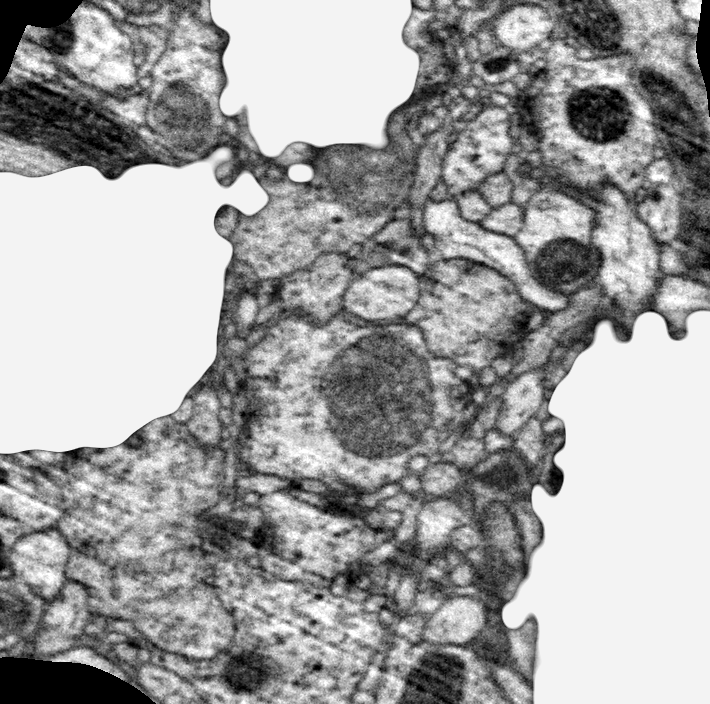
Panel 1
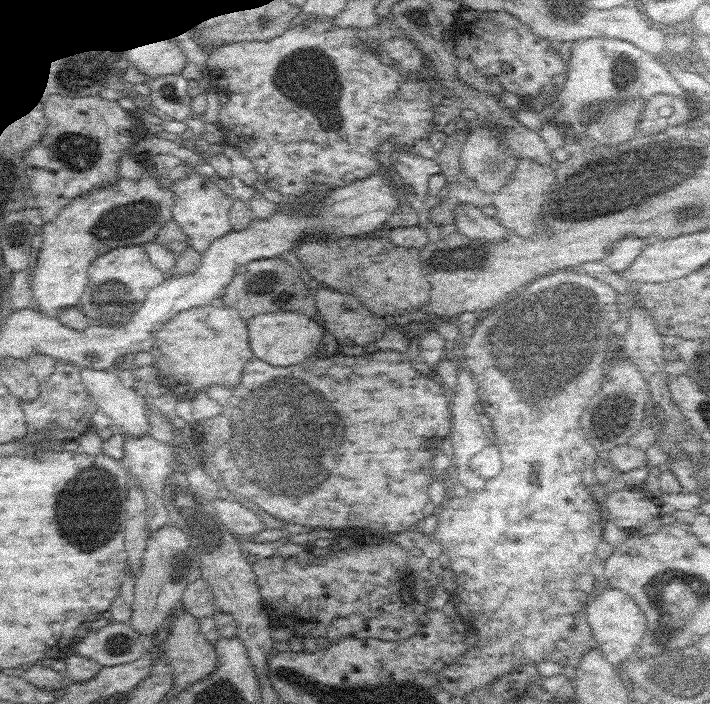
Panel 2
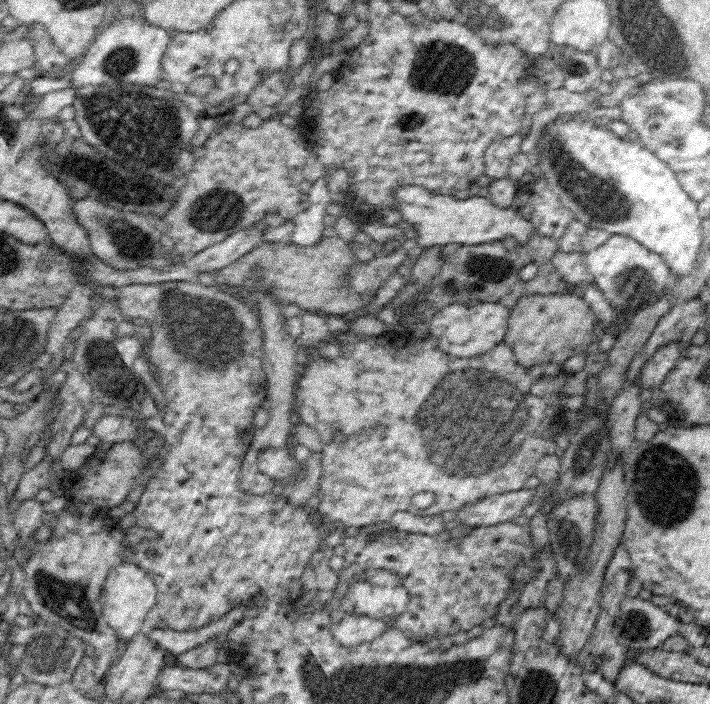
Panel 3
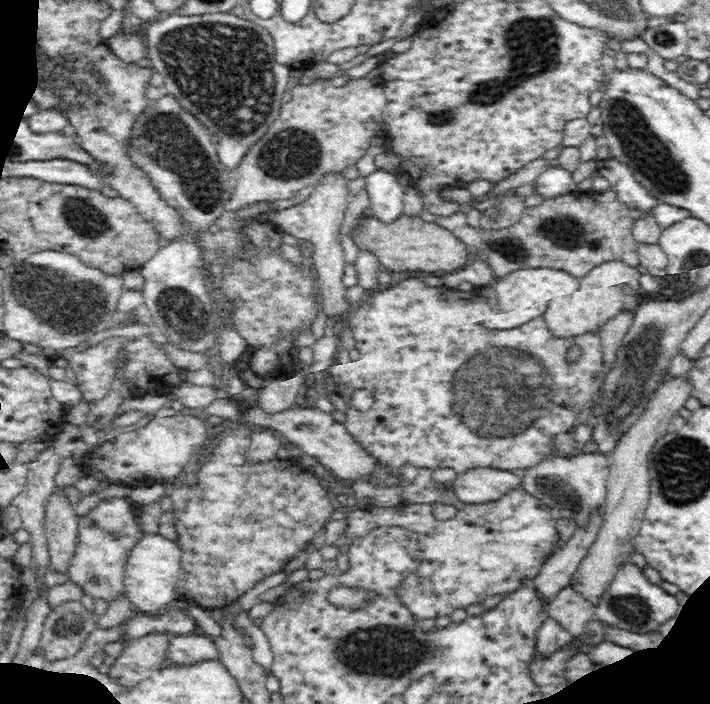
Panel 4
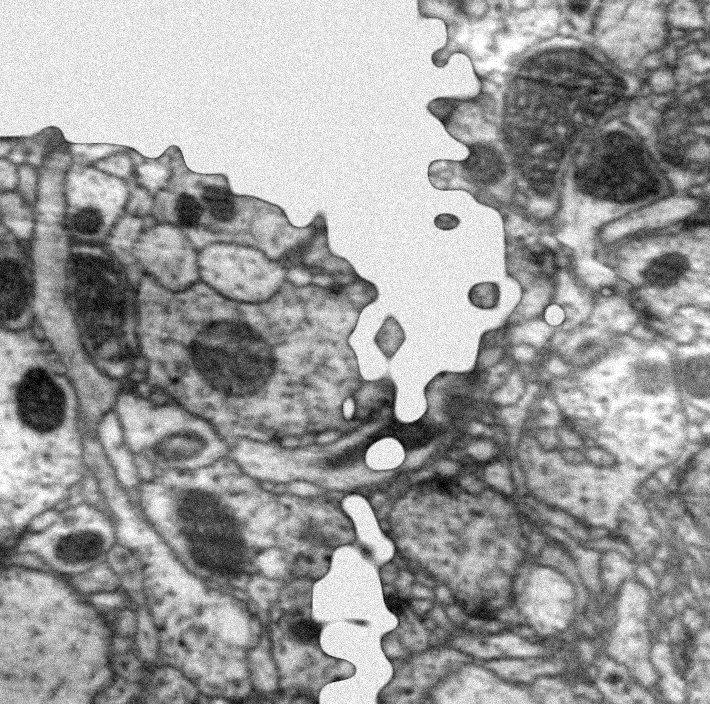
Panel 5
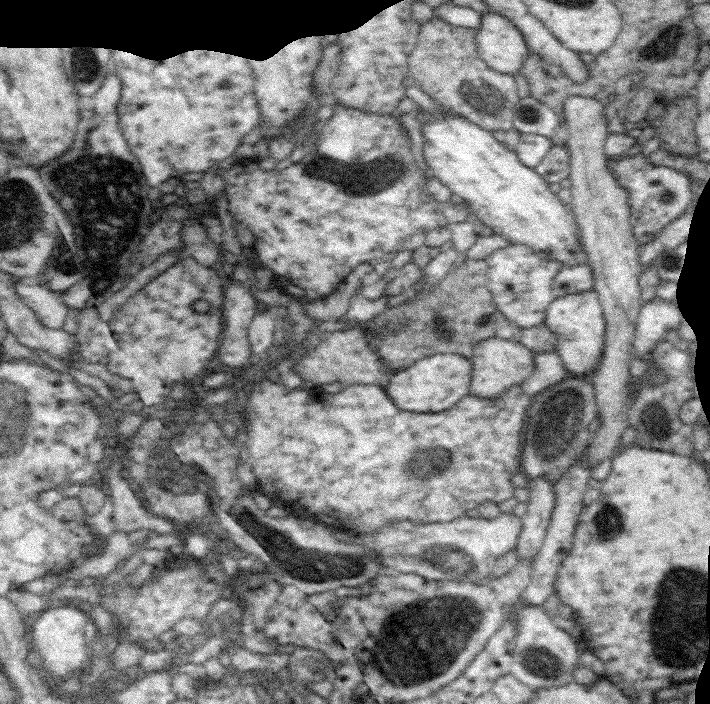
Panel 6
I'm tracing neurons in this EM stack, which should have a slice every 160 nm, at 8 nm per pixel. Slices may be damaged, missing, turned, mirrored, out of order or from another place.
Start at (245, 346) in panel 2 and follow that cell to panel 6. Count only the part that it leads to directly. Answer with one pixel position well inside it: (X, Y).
(497, 364)

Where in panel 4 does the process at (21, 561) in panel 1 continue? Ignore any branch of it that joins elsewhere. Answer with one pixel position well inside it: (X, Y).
(151, 571)

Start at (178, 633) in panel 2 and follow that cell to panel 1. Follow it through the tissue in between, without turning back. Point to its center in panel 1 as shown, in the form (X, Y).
(459, 620)

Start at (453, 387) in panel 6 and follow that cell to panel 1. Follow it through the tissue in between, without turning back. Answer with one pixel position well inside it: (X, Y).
(388, 293)

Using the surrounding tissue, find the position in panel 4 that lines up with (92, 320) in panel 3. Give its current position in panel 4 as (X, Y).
(167, 286)

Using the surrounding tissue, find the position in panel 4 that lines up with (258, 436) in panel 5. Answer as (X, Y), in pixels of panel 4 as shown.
(469, 456)

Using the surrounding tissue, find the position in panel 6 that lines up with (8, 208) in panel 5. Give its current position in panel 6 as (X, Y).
(654, 346)

